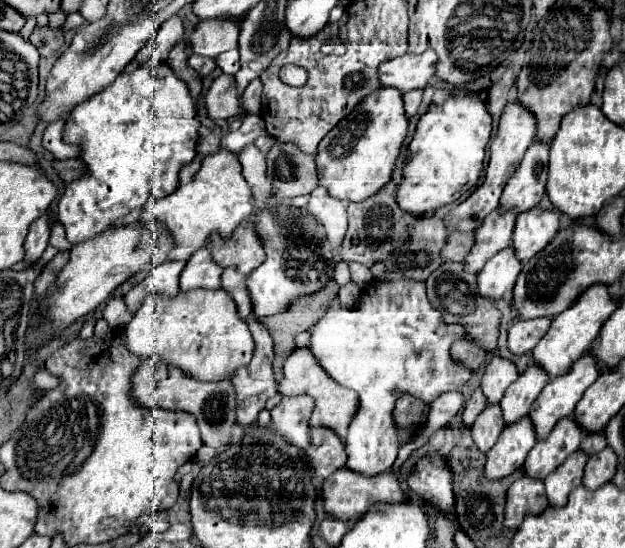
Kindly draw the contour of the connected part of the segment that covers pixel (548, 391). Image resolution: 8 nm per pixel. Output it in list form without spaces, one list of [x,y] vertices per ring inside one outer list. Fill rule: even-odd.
[[[588,352],[588,354],[580,356],[580,358],[574,362],[574,366],[572,366],[566,374],[562,374],[562,376],[558,376],[558,378],[552,378],[552,380],[542,388],[540,396],[536,398],[536,402],[532,404],[532,410],[530,410],[530,418],[532,418],[532,422],[534,422],[534,428],[536,428],[538,438],[546,438],[546,434],[550,434],[550,430],[556,426],[556,422],[558,422],[560,418],[566,418],[566,416],[570,416],[570,414],[574,412],[574,408],[576,408],[578,400],[582,398],[582,394],[586,392],[586,388],[588,388],[592,382],[596,382],[598,376],[600,376],[598,360]]]

